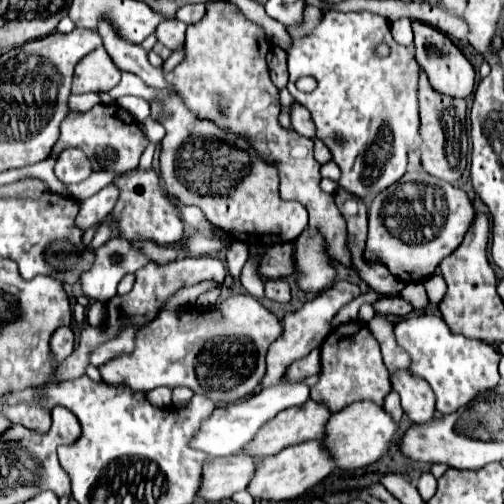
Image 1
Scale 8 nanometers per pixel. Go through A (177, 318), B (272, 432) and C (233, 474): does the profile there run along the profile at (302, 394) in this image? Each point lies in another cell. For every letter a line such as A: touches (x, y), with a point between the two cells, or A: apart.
A: touches (239, 400)
B: touches (273, 418)
C: touches (227, 455)

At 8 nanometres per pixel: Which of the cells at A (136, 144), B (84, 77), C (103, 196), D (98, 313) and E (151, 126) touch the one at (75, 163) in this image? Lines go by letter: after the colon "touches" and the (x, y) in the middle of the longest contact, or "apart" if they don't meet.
A: touches (85, 154)
B: apart
C: apart
D: apart
E: apart

